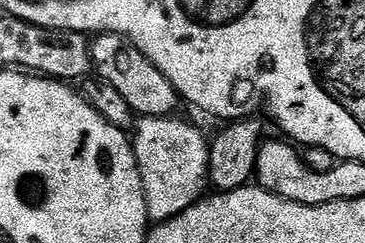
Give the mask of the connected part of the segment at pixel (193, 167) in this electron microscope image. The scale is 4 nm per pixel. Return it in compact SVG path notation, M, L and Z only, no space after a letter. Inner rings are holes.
M178 115L136 119L133 147L145 190L148 221L168 220L203 199L209 188L209 140Z

